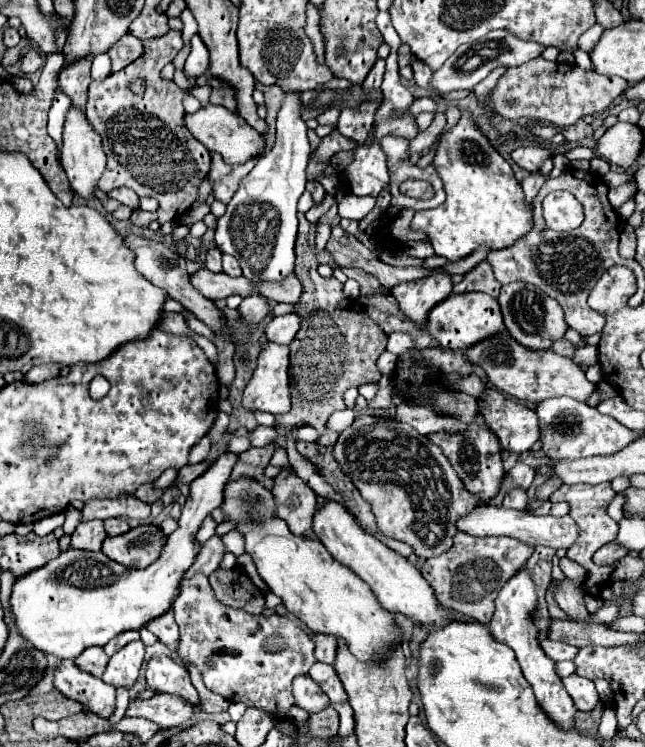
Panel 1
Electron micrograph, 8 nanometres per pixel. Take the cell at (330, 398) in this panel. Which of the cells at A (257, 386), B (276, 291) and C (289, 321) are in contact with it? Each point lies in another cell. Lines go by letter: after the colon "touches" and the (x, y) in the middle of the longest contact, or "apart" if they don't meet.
A: touches (289, 383)
B: touches (301, 286)
C: touches (299, 327)

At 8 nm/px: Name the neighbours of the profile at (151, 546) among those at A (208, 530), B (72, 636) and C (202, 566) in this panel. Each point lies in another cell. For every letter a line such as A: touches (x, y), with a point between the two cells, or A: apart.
A: apart
B: touches (135, 568)
C: apart

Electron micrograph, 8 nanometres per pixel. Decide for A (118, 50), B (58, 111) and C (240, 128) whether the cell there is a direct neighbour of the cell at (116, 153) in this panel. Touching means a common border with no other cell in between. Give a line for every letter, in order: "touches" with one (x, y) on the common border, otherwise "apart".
A: touches (131, 62)
B: apart
C: touches (193, 135)

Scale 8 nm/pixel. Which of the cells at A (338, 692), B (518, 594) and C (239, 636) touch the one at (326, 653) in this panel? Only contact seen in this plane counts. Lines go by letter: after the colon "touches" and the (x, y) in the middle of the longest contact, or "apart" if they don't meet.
A: touches (324, 662)
B: apart
C: touches (314, 645)

